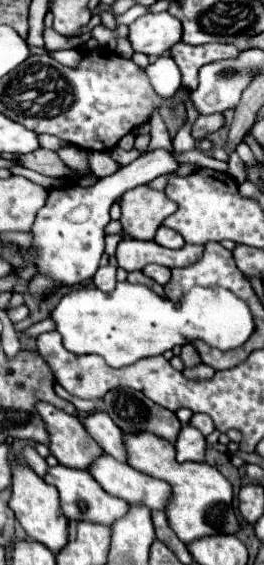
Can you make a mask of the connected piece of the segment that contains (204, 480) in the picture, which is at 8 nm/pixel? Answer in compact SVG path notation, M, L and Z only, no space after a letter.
M139 432L139 434L133 434L133 436L127 434L125 436L125 446L127 446L127 452L129 452L129 466L133 466L135 470L139 470L143 474L149 474L153 478L161 478L167 484L171 484L173 498L171 498L171 504L165 510L165 514L167 514L169 526L173 528L173 532L177 534L177 538L183 544L191 544L191 542L195 542L199 538L217 536L217 534L231 534L231 536L235 536L241 530L239 518L237 518L237 514L235 514L235 510L231 506L231 502L233 502L231 482L217 468L209 466L207 462L183 462L183 464L179 464L175 460L175 446L169 444L167 440L161 440L159 436L149 436L149 432Z

